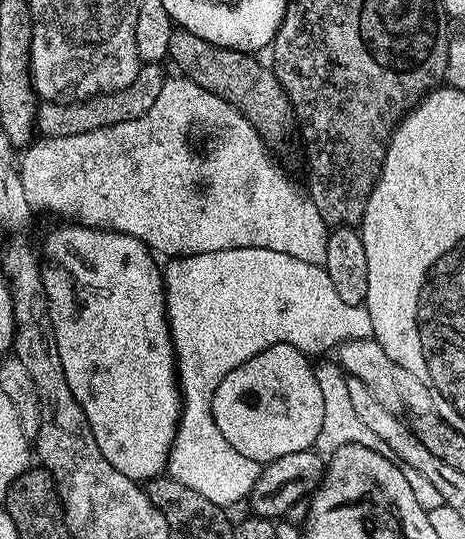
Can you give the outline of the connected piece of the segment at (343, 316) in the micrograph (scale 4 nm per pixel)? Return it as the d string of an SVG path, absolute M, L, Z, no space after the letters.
M214 250L210 254L172 258L167 264L163 269L164 291L168 297L168 325L176 351L176 374L180 394L188 392L188 416L180 416L180 420L200 420L200 416L204 416L200 424L179 424L176 427L176 437L168 455L167 475L221 506L247 501L258 482L262 466L254 462L254 458L238 454L238 450L222 438L222 430L218 430L214 420L208 420L208 400L214 402L214 390L218 390L222 378L226 378L230 370L238 370L242 362L250 362L250 358L275 344L293 344L305 356L317 358L331 348L332 351L339 349L347 340L367 340L372 336L370 314L364 304L342 302L324 265L302 262L290 254L278 254L278 250Z

